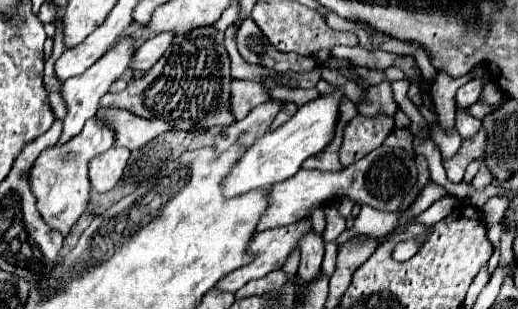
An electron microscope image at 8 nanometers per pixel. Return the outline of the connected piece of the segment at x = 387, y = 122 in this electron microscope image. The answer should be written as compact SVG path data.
M357 115L345 125L343 131L343 147L341 147L341 165L351 165L355 159L371 153L375 147L379 147L387 135L395 129L393 117L387 115L375 115L375 117L363 117Z

